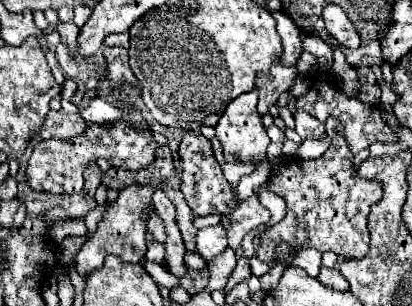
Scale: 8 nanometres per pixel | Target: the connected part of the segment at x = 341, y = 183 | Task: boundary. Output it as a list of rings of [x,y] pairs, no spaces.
[[[335,118],[325,121],[325,130],[331,138],[331,146],[317,160],[289,158],[285,168],[271,178],[271,190],[285,196],[287,216],[261,236],[259,259],[271,264],[279,242],[287,242],[297,248],[315,248],[319,252],[335,252],[345,258],[363,258],[369,250],[367,216],[371,206],[381,198],[379,182],[359,180],[353,170],[353,154],[345,142],[343,126]]]

